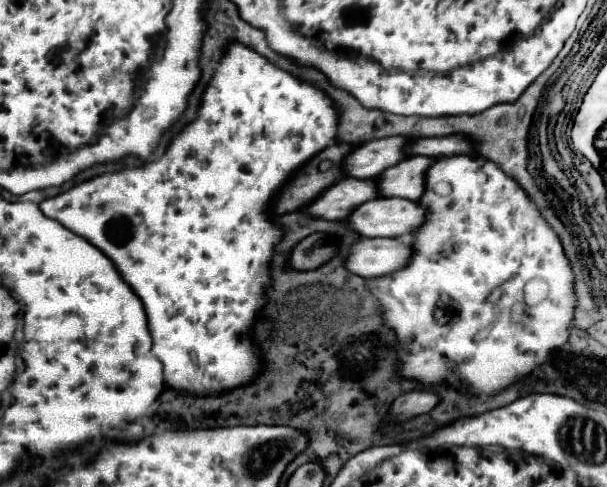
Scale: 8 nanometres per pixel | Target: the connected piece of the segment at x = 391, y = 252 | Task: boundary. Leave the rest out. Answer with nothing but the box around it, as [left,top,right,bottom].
[344,239,412,277]

